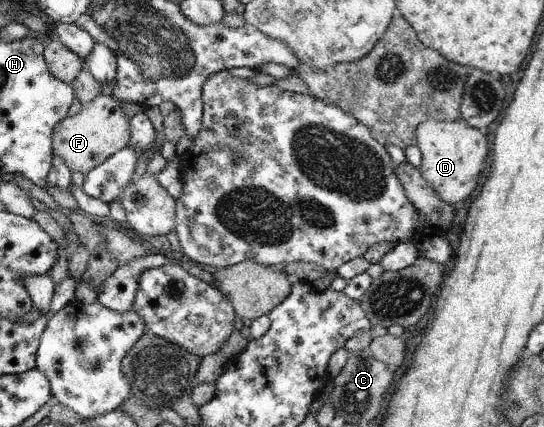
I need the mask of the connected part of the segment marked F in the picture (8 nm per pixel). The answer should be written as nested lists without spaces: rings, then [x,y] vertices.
[[[102,92],[94,99],[83,104],[79,113],[72,117],[66,117],[54,129],[54,156],[62,158],[69,170],[80,171],[86,175],[92,172],[99,165],[104,164],[110,157],[114,156],[122,148],[129,145],[130,141],[130,125],[129,119],[125,117],[122,109],[118,106],[118,100],[108,92]]]

